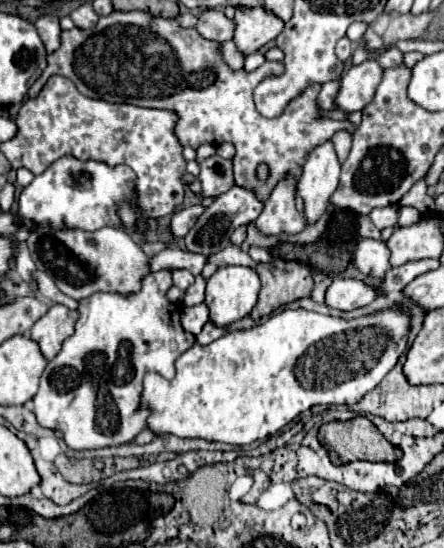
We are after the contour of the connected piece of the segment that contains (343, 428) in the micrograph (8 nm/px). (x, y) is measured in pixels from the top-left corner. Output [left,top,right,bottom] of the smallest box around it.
[320,417,403,463]

